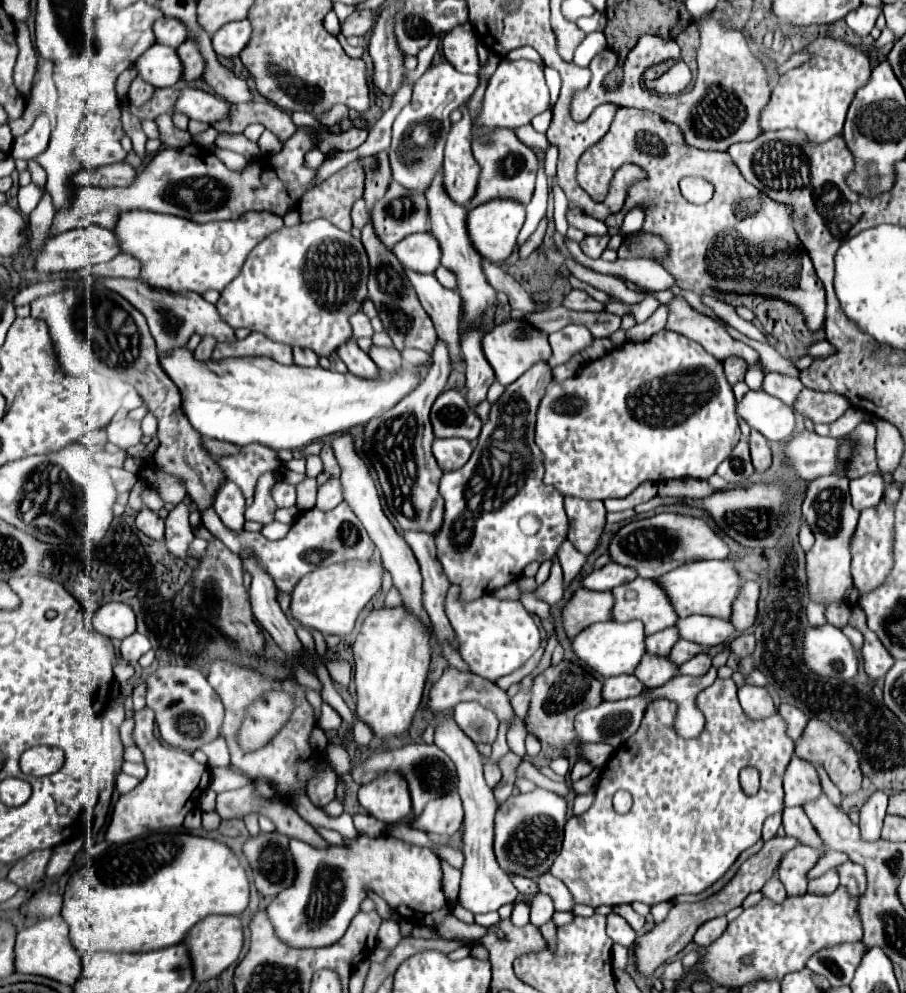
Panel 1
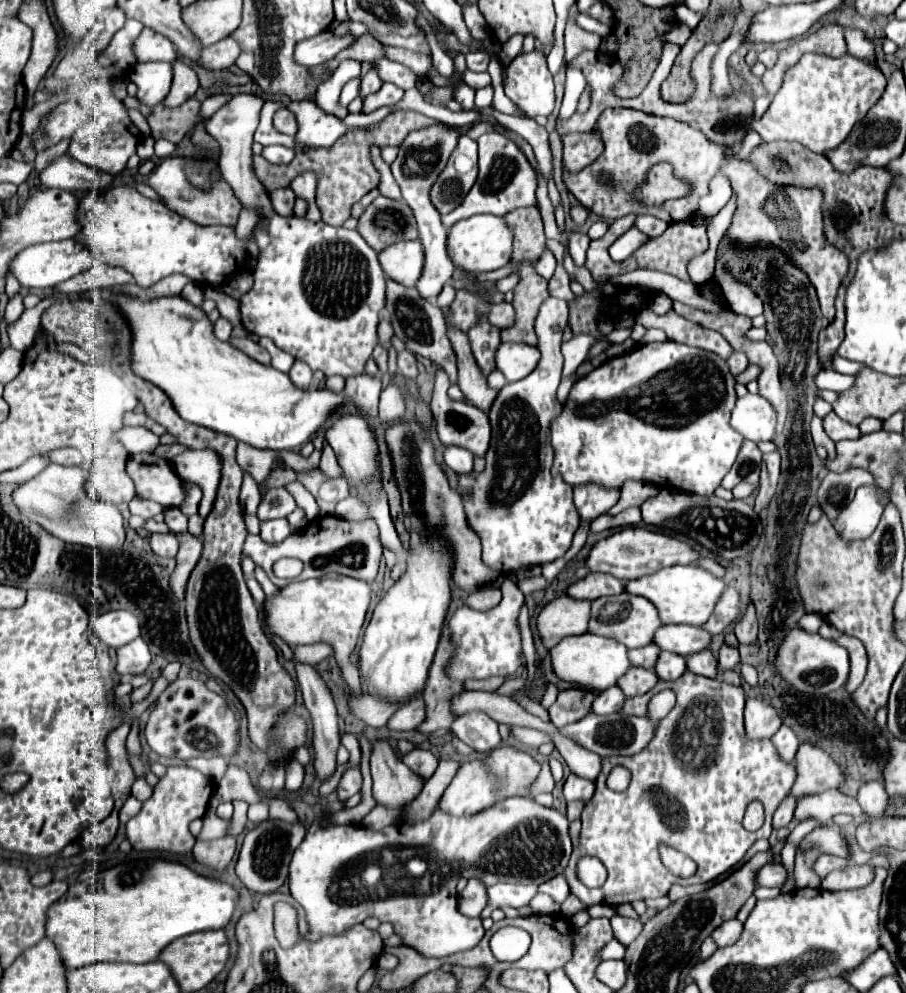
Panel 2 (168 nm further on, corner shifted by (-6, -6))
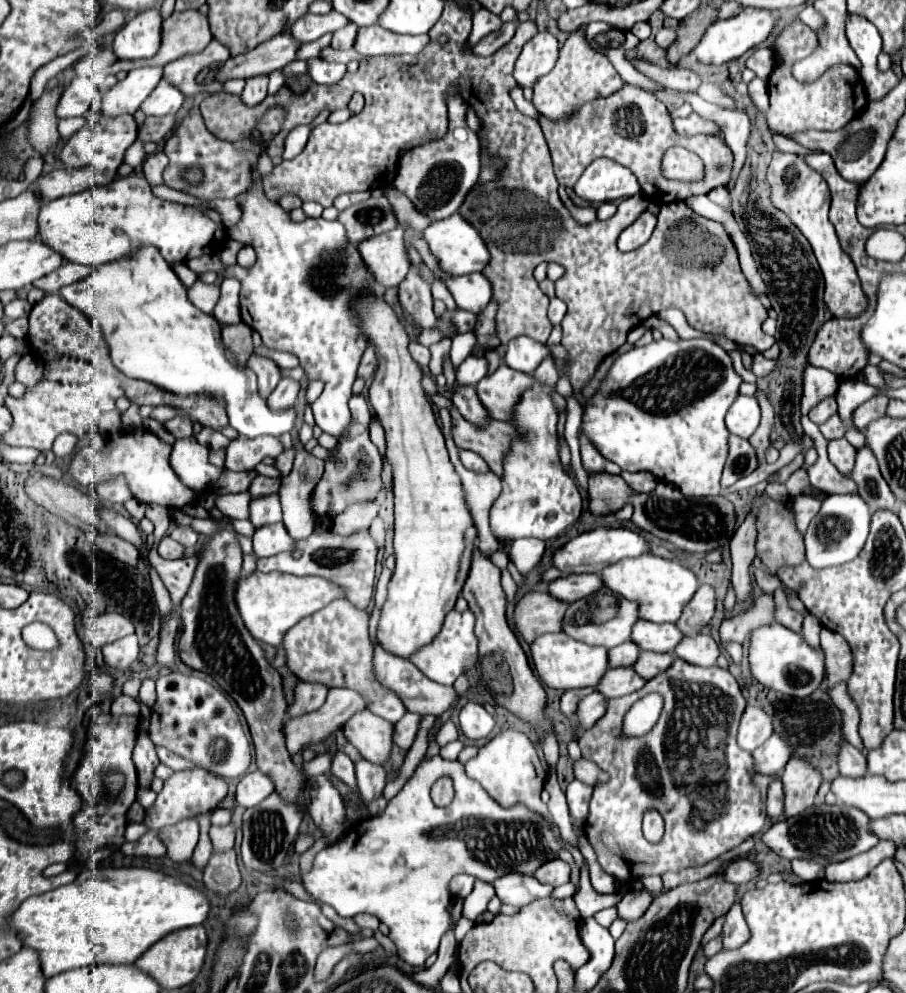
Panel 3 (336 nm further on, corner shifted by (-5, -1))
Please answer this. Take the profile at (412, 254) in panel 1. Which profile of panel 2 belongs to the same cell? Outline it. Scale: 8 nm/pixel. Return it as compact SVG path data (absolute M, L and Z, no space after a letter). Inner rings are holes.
M403 240L379 252L379 262L389 278L403 286L415 286L423 274L425 252L419 240Z

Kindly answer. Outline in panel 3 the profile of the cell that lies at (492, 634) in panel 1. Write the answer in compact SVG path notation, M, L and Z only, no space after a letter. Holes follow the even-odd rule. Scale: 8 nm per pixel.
M450 611L444 619L444 625L440 633L424 647L420 647L416 653L410 655L410 661L434 683L440 685L452 685L458 675L462 675L466 669L476 667L478 659L478 641L474 637L474 613L472 611Z

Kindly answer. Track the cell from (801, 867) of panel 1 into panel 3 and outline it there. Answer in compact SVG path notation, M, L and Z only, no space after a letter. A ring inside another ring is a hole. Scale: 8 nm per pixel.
M734 859L722 871L722 879L728 881L728 883L734 883L734 885L748 883L756 875L758 875L758 865L748 861L748 859Z

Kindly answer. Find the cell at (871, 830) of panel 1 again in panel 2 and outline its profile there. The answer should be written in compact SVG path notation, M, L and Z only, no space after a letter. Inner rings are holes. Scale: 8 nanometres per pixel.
M869 782L869 784L863 784L863 788L859 790L857 802L863 808L863 812L867 812L867 816L875 820L875 818L881 818L887 812L889 794L887 794L883 784Z

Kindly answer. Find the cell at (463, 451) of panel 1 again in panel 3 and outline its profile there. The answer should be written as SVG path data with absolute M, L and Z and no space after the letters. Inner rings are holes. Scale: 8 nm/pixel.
M460 451L460 461L470 471L476 471L476 473L486 473L488 471L486 461L482 461L474 451Z

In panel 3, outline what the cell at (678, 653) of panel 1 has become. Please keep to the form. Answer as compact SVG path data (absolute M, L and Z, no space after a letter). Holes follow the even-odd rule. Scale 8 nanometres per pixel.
M640 651L638 661L634 663L634 671L638 671L638 675L648 681L654 675L658 675L660 671L666 671L666 667L670 667L672 663L672 655L670 653L650 653L650 651Z

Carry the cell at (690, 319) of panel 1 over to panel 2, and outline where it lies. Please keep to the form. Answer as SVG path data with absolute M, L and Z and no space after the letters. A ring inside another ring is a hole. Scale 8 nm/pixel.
M733 350L731 358L727 358L727 366L729 366L731 374L735 376L735 374L743 372L743 368L747 368L747 366L749 366L749 360L747 360L747 356L743 356L743 352L739 352L739 350Z

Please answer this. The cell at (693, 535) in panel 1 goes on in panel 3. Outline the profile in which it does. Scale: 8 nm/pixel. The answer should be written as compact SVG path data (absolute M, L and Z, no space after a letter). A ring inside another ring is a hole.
M618 527L618 529L594 529L588 533L582 533L574 539L570 539L564 547L558 547L552 553L552 565L562 573L562 575L572 575L572 573L600 573L604 567L624 559L624 557L638 557L644 551L648 551L646 539L642 535L638 535L636 531Z

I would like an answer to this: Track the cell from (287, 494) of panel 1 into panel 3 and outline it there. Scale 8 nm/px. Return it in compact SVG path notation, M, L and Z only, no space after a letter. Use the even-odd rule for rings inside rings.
M278 493L254 499L250 503L250 517L248 519L252 521L254 529L282 521L282 509L280 509L280 503L278 503Z

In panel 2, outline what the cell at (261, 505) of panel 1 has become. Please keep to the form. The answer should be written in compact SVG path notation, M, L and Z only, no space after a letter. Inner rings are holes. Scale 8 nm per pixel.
M277 518L277 520L267 520L261 522L261 538L267 542L279 542L289 536L289 522L287 518Z

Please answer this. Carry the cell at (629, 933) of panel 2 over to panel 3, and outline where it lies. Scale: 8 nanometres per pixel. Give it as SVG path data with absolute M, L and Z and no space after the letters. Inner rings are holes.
M646 887L642 889L632 889L624 895L624 899L618 903L618 917L626 921L634 921L644 915L644 911L650 907L654 899L654 893L650 893Z

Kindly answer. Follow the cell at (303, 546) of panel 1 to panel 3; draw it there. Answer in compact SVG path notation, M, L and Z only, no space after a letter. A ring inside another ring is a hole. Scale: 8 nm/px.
M332 531L312 533L310 539L298 541L296 549L302 551L300 559L292 555L274 555L266 559L258 559L258 571L264 571L264 573L282 571L292 575L322 577L342 587L346 591L346 599L350 599L356 607L362 607L362 609L368 607L374 595L374 565L376 565L376 553L378 553L378 547L368 531L358 531L350 537L342 537Z

